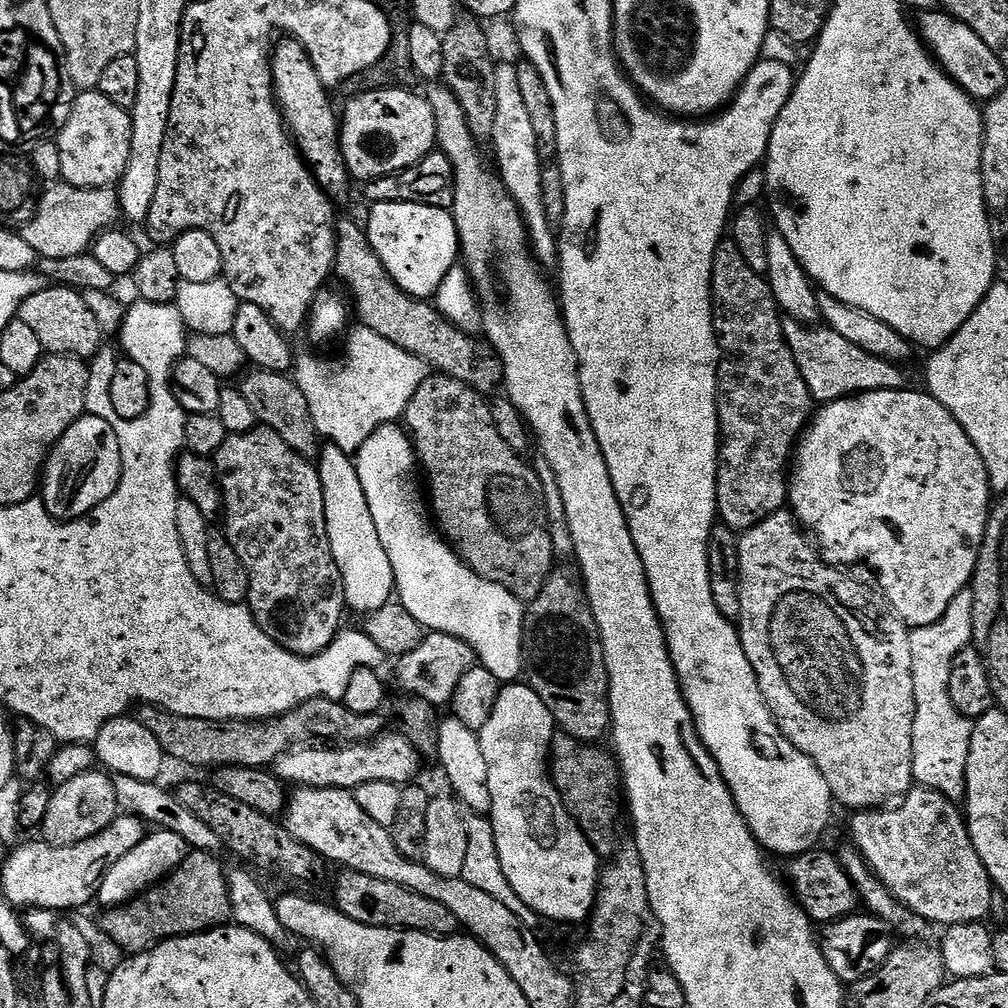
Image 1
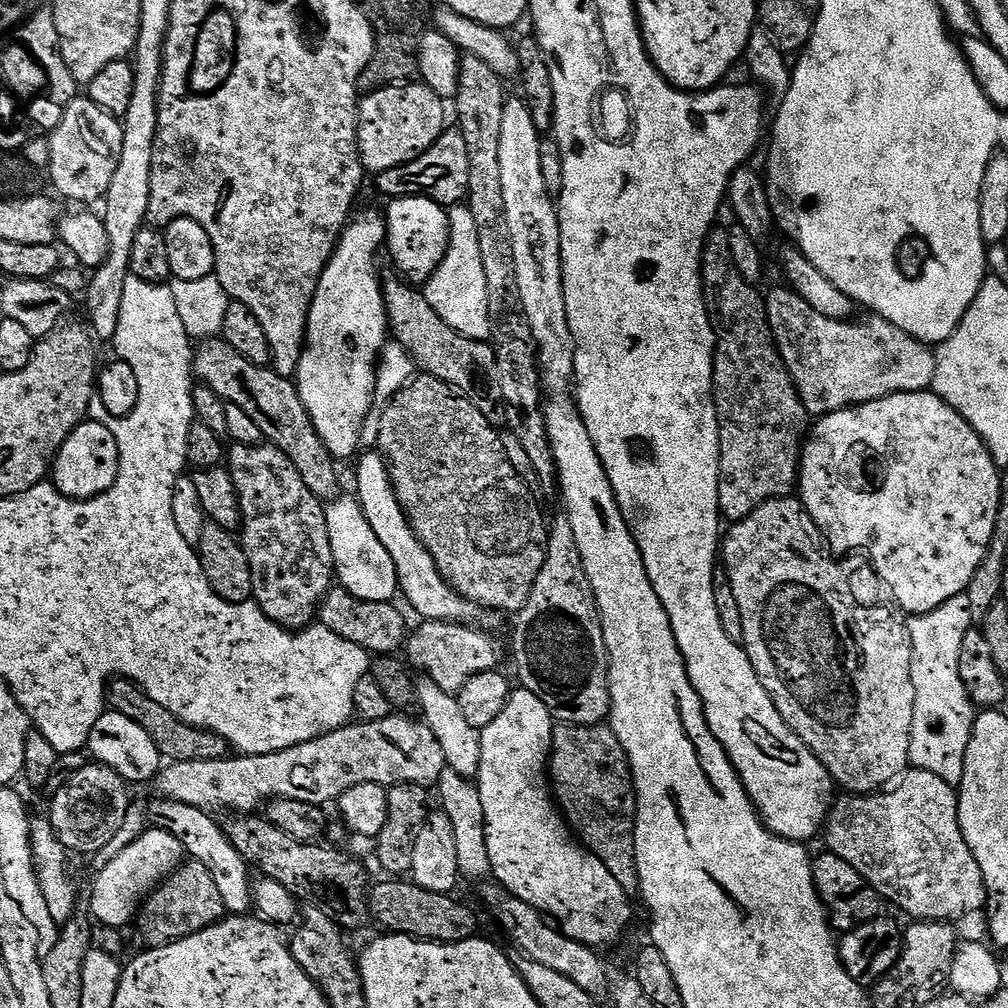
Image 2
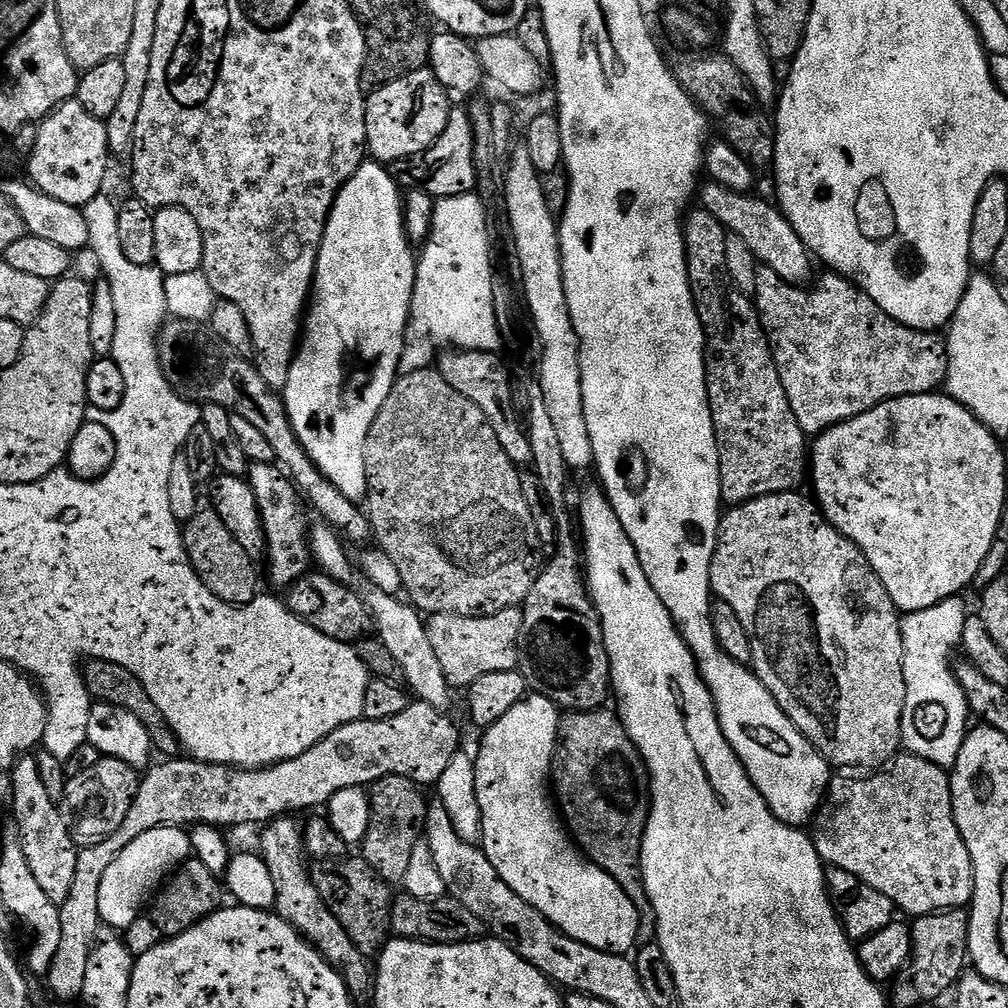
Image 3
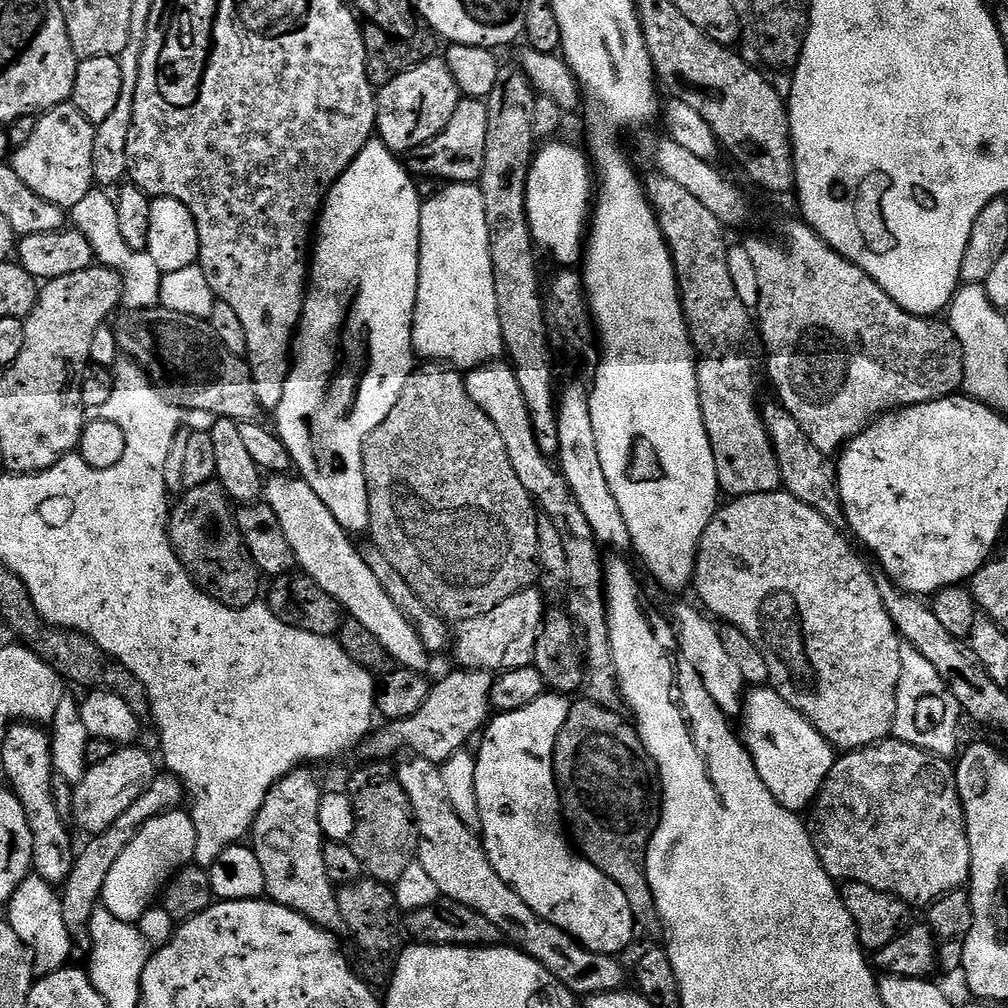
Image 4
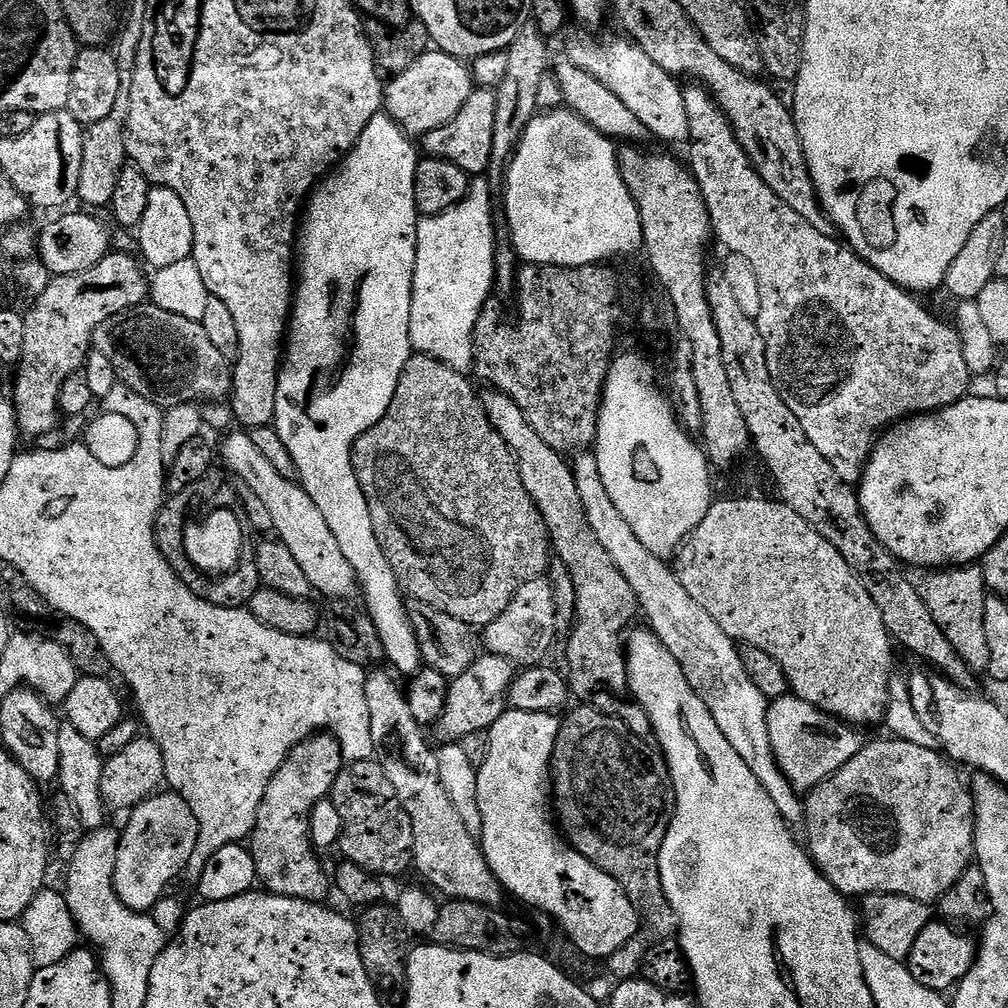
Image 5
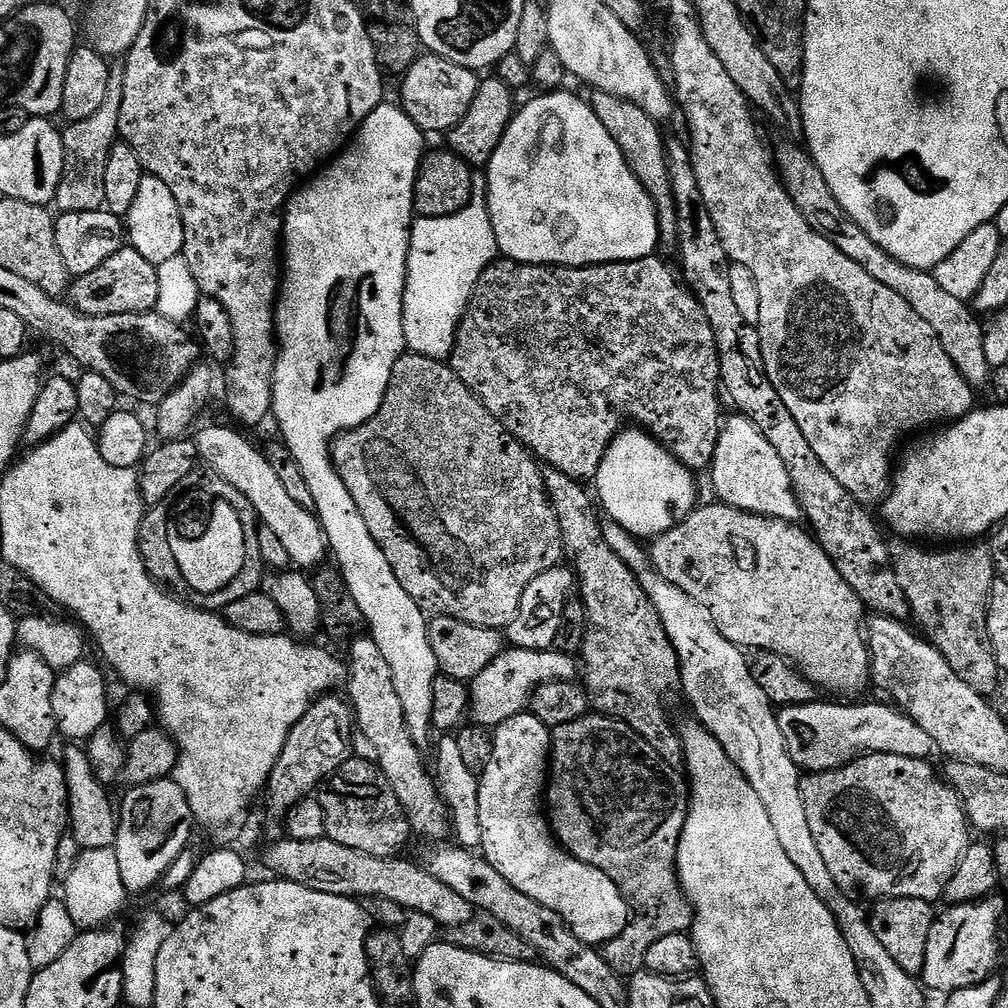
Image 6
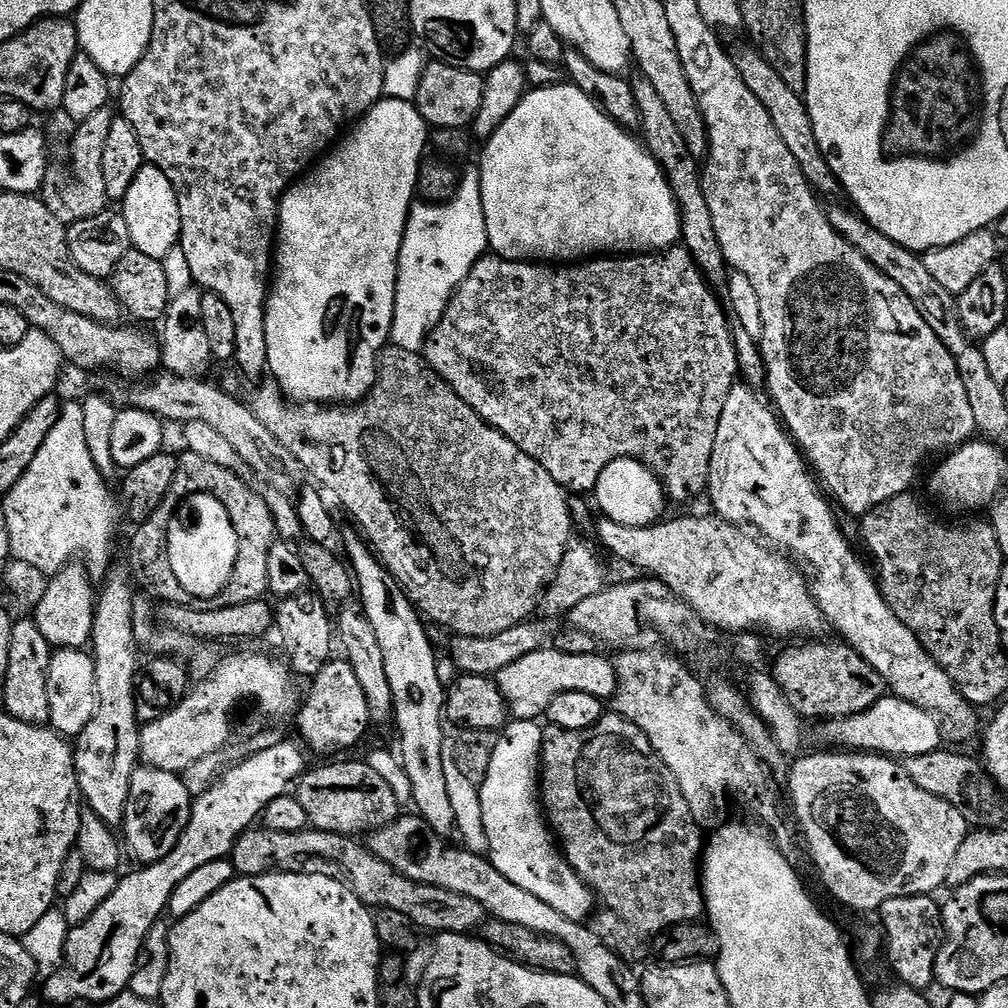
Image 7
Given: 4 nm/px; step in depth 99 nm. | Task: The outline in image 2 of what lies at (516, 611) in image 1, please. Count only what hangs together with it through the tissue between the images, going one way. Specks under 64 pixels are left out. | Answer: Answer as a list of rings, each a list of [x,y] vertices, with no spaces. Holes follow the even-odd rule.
[[[368,450],[364,457],[359,457],[360,465],[356,468],[356,489],[362,510],[366,514],[366,522],[370,522],[370,530],[378,534],[378,542],[386,546],[386,554],[394,558],[396,578],[399,591],[404,592],[408,604],[424,620],[455,620],[472,622],[478,613],[477,605],[461,596],[438,570],[434,558],[424,549],[424,543],[416,536],[412,525],[404,517],[402,506],[392,489],[392,473],[387,459],[379,451]]]

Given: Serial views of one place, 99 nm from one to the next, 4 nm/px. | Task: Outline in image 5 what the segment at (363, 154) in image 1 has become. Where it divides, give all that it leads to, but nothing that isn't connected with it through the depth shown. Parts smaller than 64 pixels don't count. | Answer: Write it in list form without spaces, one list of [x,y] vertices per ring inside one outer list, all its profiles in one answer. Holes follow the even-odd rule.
[[[429,50],[422,54],[402,74],[391,77],[384,90],[384,108],[387,115],[409,137],[422,138],[430,130],[438,130],[438,126],[446,126],[458,110],[470,98],[474,87],[469,65],[461,57],[451,56],[439,50]]]

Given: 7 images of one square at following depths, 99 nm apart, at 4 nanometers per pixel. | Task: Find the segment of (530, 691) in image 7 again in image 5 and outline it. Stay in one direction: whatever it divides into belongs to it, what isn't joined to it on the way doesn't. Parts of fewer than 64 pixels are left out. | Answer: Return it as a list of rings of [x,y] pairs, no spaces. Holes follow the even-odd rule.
[[[477,655],[476,660],[461,676],[449,683],[446,710],[438,718],[434,732],[444,744],[456,744],[466,734],[487,732],[508,708],[508,691],[515,680],[517,669],[501,656]]]

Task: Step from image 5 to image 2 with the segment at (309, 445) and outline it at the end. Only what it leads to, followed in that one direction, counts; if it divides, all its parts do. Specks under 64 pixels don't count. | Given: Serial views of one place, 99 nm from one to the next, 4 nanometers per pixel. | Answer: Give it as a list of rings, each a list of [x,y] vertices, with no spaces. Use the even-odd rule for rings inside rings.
[[[364,212],[358,216],[340,235],[340,243],[336,245],[318,282],[318,290],[308,311],[308,335],[304,341],[304,353],[294,377],[296,389],[300,391],[302,402],[314,422],[314,430],[318,430],[330,454],[340,462],[350,459],[352,455],[355,457],[356,448],[361,447],[360,431],[369,419],[368,411],[376,400],[376,373],[386,348],[384,343],[390,340],[382,280],[379,275],[375,276],[376,255],[382,252],[382,245],[386,240],[384,216],[376,212]]]

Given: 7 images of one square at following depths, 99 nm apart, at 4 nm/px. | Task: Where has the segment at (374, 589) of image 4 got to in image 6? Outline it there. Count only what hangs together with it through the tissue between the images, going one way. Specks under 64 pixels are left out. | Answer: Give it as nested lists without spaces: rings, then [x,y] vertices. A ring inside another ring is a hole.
[[[212,424],[198,432],[194,439],[201,461],[246,497],[248,508],[256,511],[261,516],[259,519],[262,523],[270,526],[274,534],[278,534],[282,546],[286,546],[289,561],[300,570],[312,570],[323,565],[324,555],[327,557],[330,552],[328,540],[324,537],[324,528],[309,509],[298,506],[298,502],[290,498],[290,493],[283,488],[278,474],[274,474],[274,466],[270,466],[263,451],[259,447],[255,448],[243,436],[243,431],[235,432],[220,424]]]

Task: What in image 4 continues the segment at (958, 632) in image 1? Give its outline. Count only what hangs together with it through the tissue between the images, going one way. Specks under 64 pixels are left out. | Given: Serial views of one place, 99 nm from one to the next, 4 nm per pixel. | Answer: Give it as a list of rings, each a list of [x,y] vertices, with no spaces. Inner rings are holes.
[[[901,643],[900,653],[902,654],[902,670],[896,695],[895,739],[906,742],[910,746],[918,746],[927,752],[933,752],[936,756],[955,757],[958,752],[956,743],[960,740],[959,734],[948,732],[948,728],[944,724],[936,724],[928,732],[928,727],[932,724],[928,715],[933,712],[936,716],[944,716],[945,722],[952,724],[955,722],[956,716],[961,715],[960,704],[948,692],[946,682],[942,682],[938,670],[934,670],[934,666],[930,666],[930,662],[926,662],[926,658],[922,658],[922,654],[912,644]],[[924,700],[937,700],[937,704],[931,708]]]

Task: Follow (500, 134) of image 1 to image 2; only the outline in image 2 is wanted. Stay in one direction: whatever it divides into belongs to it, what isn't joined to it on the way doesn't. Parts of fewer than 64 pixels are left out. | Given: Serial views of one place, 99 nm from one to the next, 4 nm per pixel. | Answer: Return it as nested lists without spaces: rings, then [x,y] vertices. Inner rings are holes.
[[[505,99],[502,110],[502,138],[500,139],[502,195],[506,201],[506,223],[510,225],[510,238],[514,245],[518,287],[522,294],[522,306],[528,319],[528,325],[540,351],[540,374],[543,387],[549,393],[564,394],[574,384],[576,347],[574,346],[574,334],[570,334],[570,322],[566,318],[566,294],[562,282],[562,238],[556,213],[557,201],[549,196],[546,181],[542,179],[541,139],[541,132],[534,126],[532,109],[524,103],[523,99]]]

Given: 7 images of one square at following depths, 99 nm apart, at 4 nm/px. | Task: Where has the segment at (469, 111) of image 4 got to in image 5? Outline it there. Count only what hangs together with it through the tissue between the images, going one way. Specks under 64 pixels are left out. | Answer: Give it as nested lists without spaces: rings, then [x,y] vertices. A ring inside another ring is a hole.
[[[473,87],[470,98],[466,98],[462,110],[458,110],[458,114],[454,114],[454,118],[450,118],[446,126],[438,126],[438,130],[430,130],[422,137],[423,155],[452,162],[468,173],[469,177],[483,177],[492,167],[497,107],[498,102],[493,89]]]

